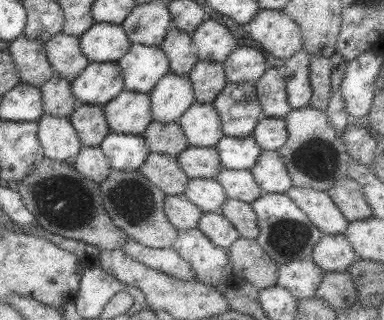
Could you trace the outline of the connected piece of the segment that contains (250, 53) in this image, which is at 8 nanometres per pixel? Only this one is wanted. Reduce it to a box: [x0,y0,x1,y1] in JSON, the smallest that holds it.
[224,47,267,82]

